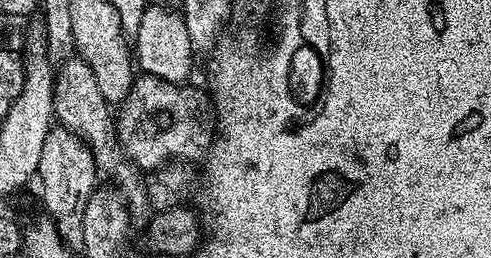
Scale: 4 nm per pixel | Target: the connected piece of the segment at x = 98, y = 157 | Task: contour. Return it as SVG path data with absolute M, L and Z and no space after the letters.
M81 57L67 59L57 70L54 81L54 113L61 126L67 127L76 138L83 139L87 149L94 154L94 164L99 172L106 174L107 171L108 174L114 175L119 170L120 178L129 177L131 168L122 167L124 156L122 147L118 144L118 130L111 104L107 103L100 93L100 87L96 85L92 71Z

